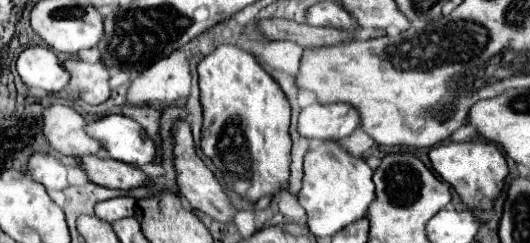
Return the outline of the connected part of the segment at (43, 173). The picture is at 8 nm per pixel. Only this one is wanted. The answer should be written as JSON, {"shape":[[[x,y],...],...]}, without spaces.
{"shape":[[[32,154],[28,158],[28,174],[46,190],[64,190],[68,186],[66,168],[50,154]]]}

